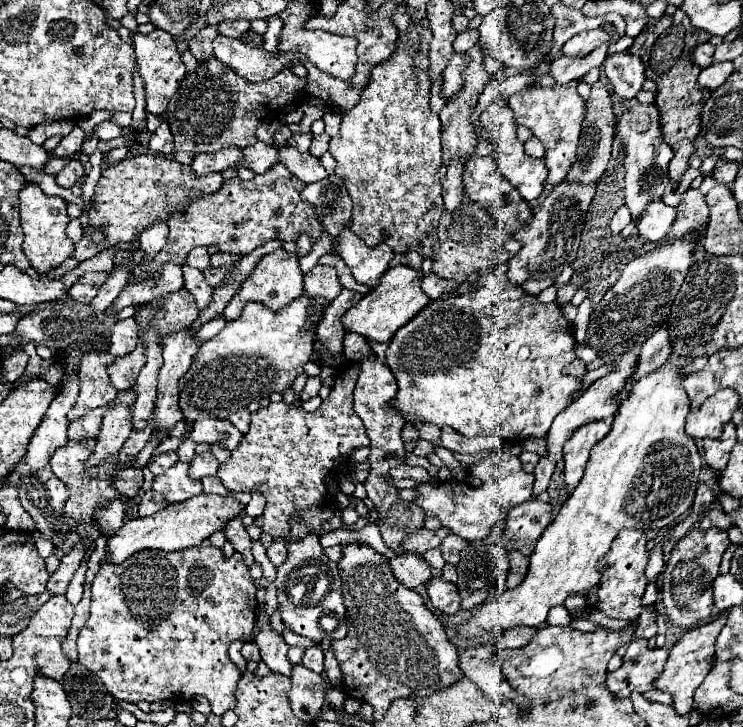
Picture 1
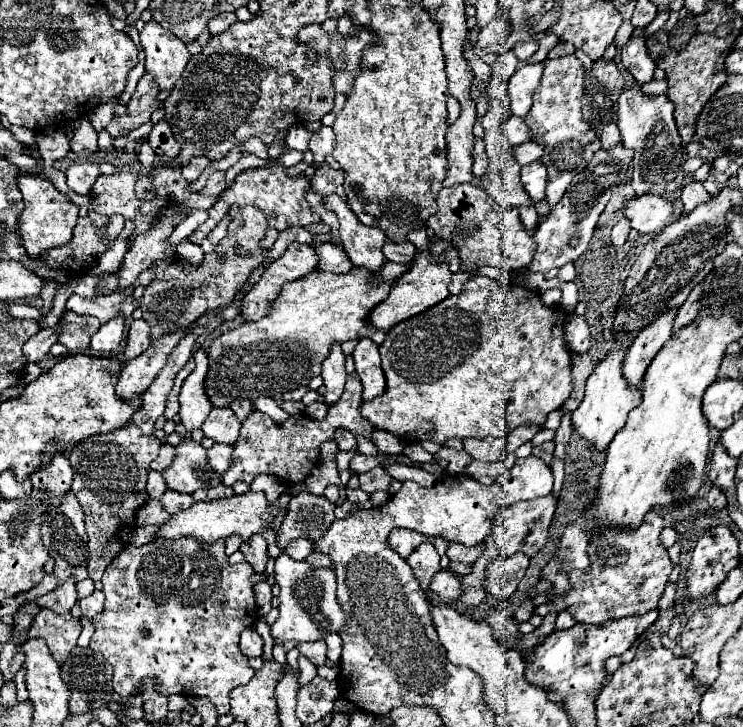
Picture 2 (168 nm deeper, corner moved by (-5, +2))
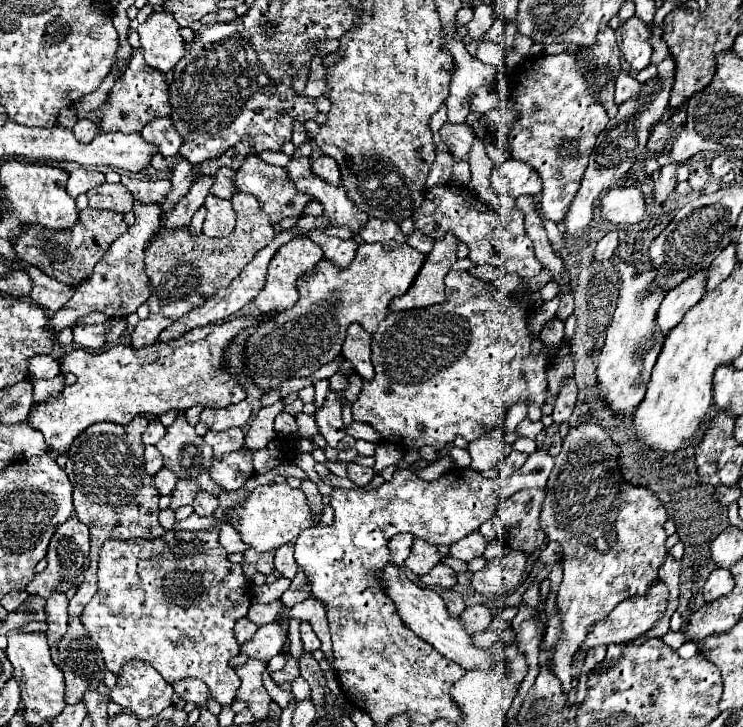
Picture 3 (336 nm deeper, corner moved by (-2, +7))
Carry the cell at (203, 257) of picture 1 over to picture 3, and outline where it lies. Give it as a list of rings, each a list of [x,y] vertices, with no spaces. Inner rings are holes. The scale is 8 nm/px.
[[[208,195],[204,205],[208,209],[208,215],[206,215],[202,231],[208,237],[226,237],[226,235],[230,235],[234,231],[234,225],[236,225],[236,213],[232,209],[232,203],[226,201],[226,199],[218,199],[218,197]]]

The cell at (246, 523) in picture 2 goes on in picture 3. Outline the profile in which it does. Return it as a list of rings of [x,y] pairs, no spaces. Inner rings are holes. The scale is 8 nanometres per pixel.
[[[286,483],[256,487],[240,507],[228,511],[228,517],[234,519],[234,527],[242,535],[242,541],[260,553],[274,551],[286,543],[294,543],[300,531],[318,525],[302,489],[292,489]]]

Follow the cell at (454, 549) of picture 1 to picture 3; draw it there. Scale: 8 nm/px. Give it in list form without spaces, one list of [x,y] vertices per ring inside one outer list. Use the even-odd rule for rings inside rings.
[[[474,531],[472,535],[468,535],[468,537],[452,543],[450,545],[450,555],[468,563],[474,557],[480,557],[484,553],[486,545],[488,545],[488,541],[482,537],[482,533],[480,531]]]

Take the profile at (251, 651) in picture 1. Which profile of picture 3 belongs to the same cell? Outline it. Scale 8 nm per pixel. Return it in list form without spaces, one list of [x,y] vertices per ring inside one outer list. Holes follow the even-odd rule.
[[[244,617],[244,619],[238,619],[236,625],[234,625],[234,637],[236,637],[238,643],[242,645],[242,643],[246,643],[246,641],[252,639],[252,635],[256,633],[256,629],[258,629],[258,627],[256,627],[252,621],[248,621],[246,617]]]

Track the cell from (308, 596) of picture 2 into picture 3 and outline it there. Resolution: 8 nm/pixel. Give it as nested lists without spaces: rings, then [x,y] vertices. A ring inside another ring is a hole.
[[[278,623],[262,625],[256,635],[246,641],[246,645],[240,645],[240,655],[248,659],[260,659],[270,661],[274,655],[282,651],[282,643],[286,641],[286,629]]]

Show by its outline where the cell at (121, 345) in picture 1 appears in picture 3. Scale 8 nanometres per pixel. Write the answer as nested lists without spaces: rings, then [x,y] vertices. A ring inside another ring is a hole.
[[[150,315],[148,319],[140,321],[132,333],[132,347],[134,349],[140,349],[140,347],[146,347],[146,345],[154,345],[160,337],[160,333],[164,329],[168,329],[174,321],[170,321],[168,317],[162,317],[162,315]]]

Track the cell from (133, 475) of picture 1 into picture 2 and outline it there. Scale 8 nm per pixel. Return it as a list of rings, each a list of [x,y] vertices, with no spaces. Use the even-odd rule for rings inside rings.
[[[149,470],[149,478],[147,478],[147,494],[149,494],[149,498],[159,500],[165,490],[167,490],[167,484],[163,482],[161,474],[155,472],[155,470]],[[159,488],[161,488],[161,490],[159,490]]]

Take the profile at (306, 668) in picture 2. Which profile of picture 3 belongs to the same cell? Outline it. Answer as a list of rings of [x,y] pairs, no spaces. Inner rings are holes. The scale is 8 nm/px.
[[[298,677],[298,679],[292,683],[292,695],[296,697],[298,703],[310,699],[310,687],[308,687],[308,683],[306,683],[302,677]]]

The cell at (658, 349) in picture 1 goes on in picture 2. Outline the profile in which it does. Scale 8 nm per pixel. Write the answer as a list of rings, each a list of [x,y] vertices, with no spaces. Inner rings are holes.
[[[695,286],[693,292],[689,294],[689,298],[685,300],[685,304],[677,310],[675,324],[673,324],[673,336],[675,336],[677,330],[681,330],[683,326],[687,326],[689,322],[695,320],[695,316],[699,314],[699,308],[701,308],[701,304],[699,304],[701,296],[703,296],[703,294],[701,294],[701,286]]]

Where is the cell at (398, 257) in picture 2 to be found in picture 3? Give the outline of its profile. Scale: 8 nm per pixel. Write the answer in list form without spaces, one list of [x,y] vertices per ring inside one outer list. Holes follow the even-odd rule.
[[[370,217],[364,229],[360,231],[360,237],[366,243],[382,243],[384,247],[406,243],[406,235],[400,231],[400,227],[392,221],[378,221],[376,217]]]

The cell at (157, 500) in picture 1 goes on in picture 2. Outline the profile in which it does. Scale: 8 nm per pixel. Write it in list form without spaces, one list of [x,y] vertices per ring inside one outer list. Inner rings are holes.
[[[167,490],[163,494],[161,502],[163,502],[163,508],[169,514],[177,514],[181,510],[187,510],[193,504],[193,498],[189,494],[181,494],[181,492],[175,492],[175,490]]]

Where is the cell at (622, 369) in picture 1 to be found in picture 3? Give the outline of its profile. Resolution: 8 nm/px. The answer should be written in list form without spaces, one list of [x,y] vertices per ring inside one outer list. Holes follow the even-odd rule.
[[[706,271],[694,273],[686,281],[682,281],[678,287],[670,289],[656,317],[658,329],[662,333],[672,331],[682,321],[684,313],[704,297],[704,293],[706,293]]]

